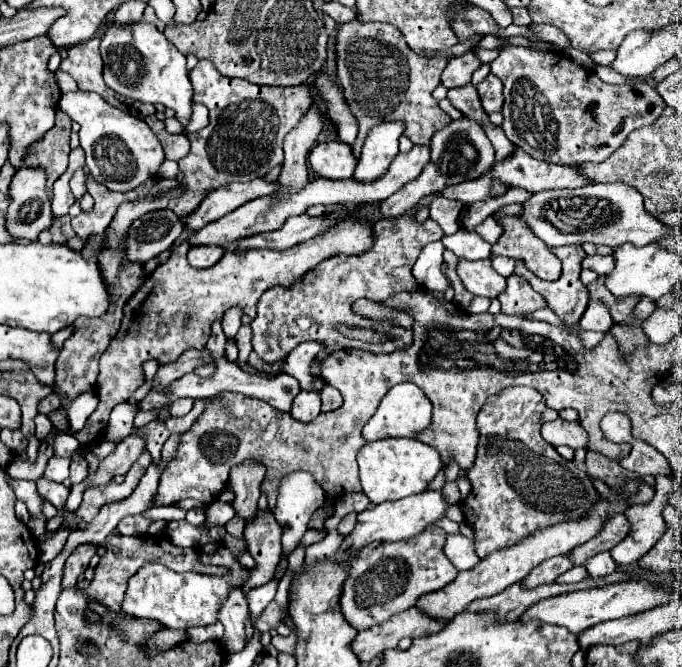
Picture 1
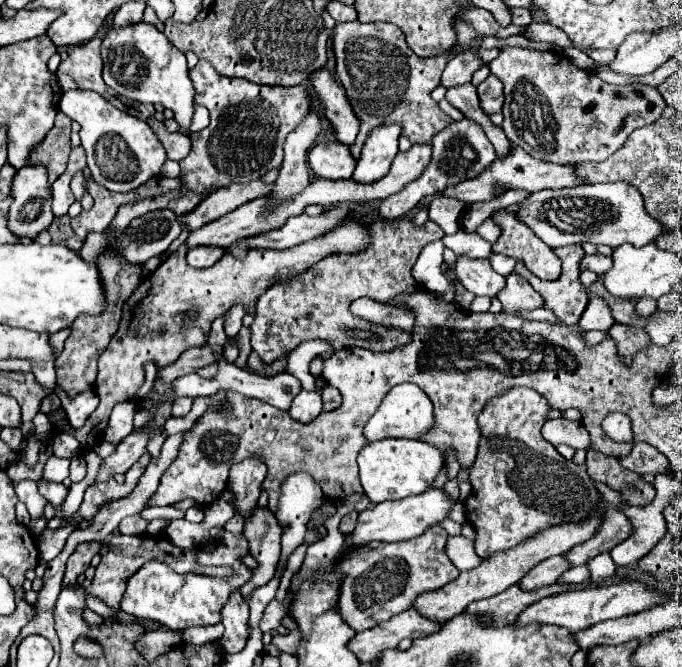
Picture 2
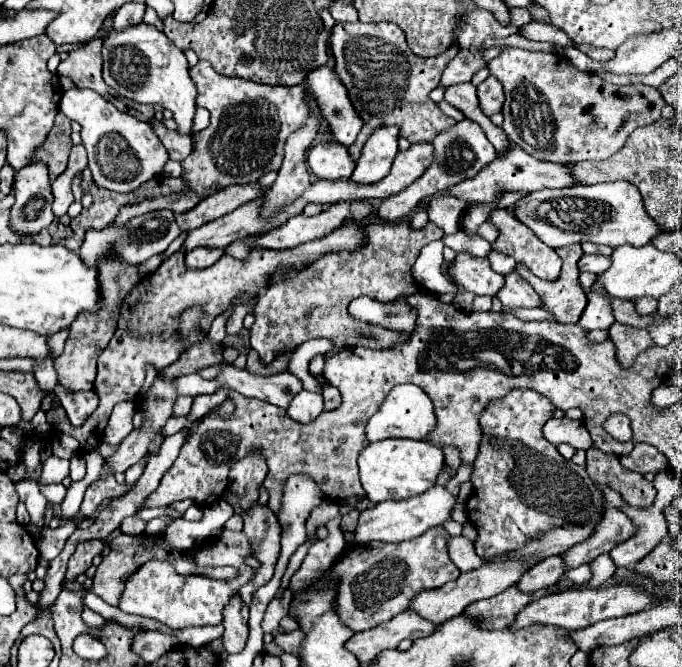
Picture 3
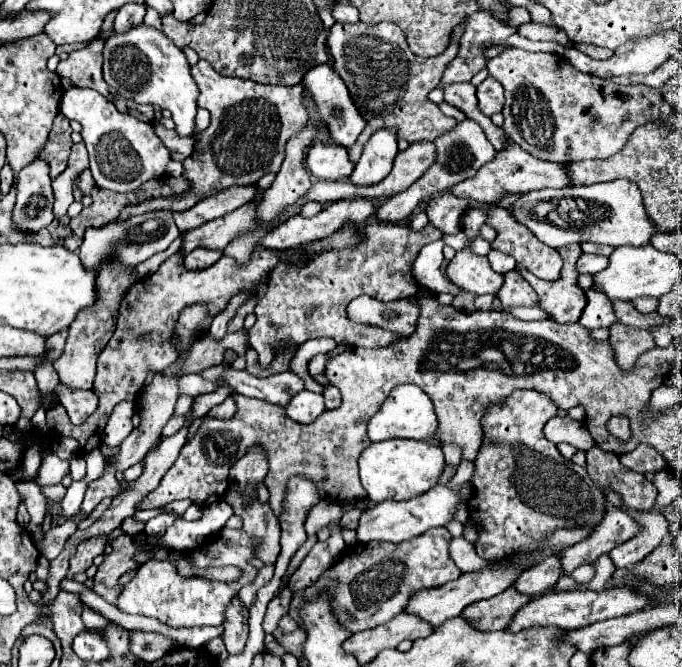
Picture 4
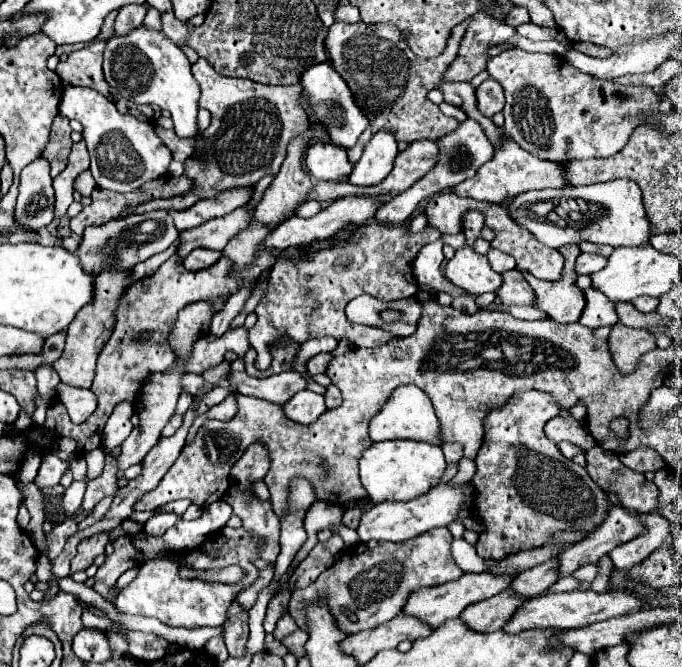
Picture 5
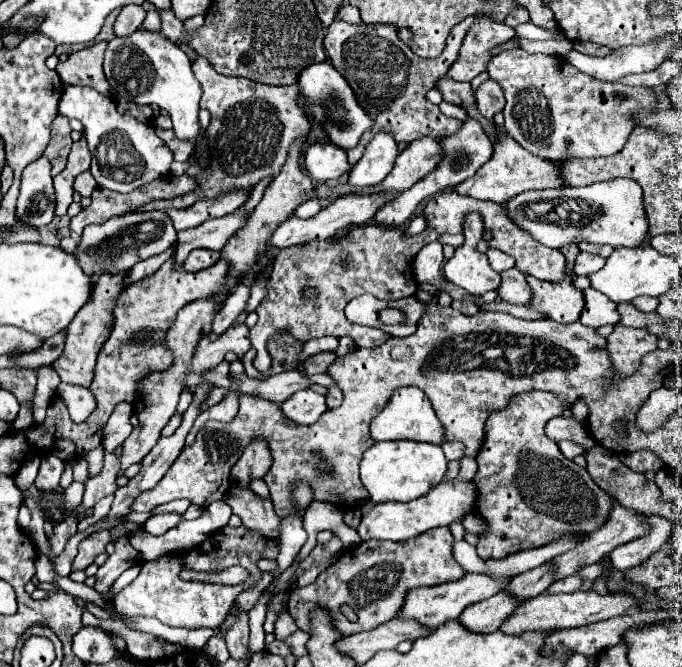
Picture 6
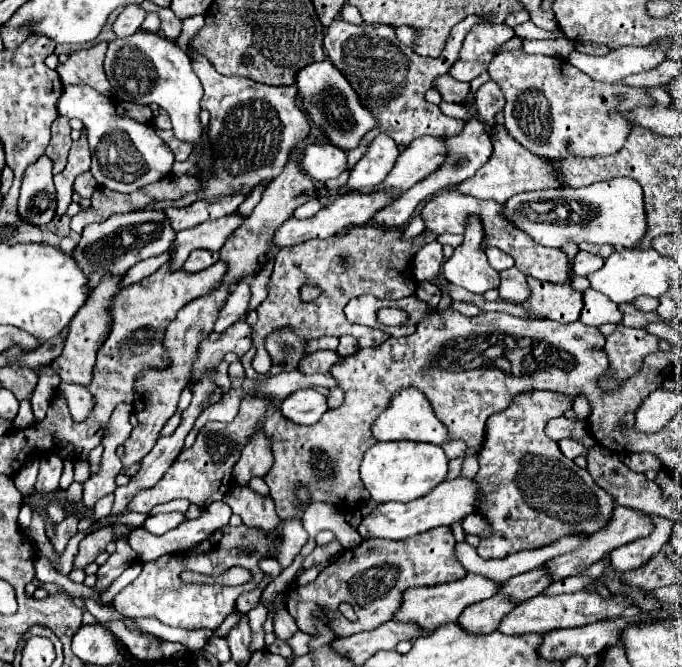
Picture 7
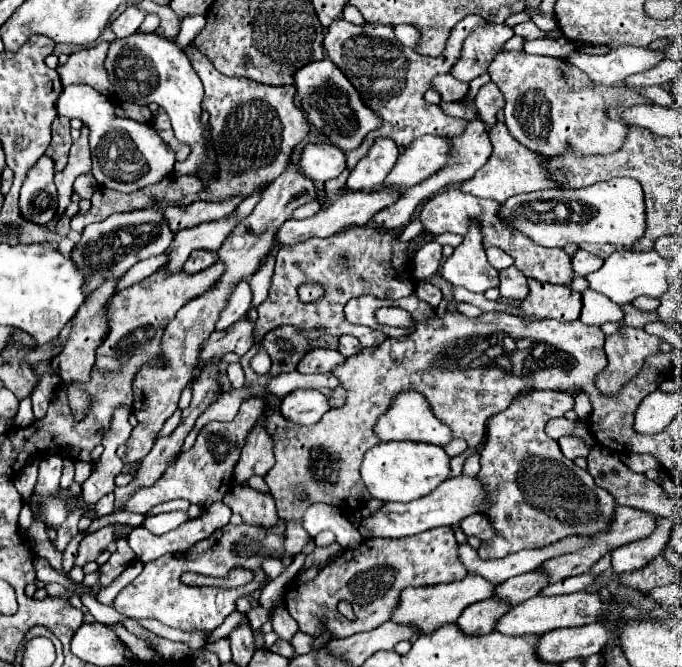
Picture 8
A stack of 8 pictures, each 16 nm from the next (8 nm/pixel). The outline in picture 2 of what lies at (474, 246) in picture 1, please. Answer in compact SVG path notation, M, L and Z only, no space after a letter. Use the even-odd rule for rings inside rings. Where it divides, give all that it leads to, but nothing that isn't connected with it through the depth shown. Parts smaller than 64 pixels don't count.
M463 229L458 230L458 232L452 234L452 236L444 236L442 242L444 242L446 248L450 248L457 256L475 255L475 259L488 258L492 248L492 246L477 233L467 233Z

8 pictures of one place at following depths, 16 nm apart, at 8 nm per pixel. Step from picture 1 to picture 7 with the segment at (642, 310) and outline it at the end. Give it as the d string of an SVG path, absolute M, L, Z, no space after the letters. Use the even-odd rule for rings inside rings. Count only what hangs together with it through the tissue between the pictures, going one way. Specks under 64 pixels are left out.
M640 296L634 300L634 306L642 312L654 312L658 308L658 298L648 298L648 296Z

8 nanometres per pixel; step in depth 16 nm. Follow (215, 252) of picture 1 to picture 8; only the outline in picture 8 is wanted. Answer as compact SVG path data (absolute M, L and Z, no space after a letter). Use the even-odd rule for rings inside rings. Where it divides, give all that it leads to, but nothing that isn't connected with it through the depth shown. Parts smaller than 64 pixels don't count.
M196 250L196 252L192 252L190 258L186 260L184 270L186 270L188 274L196 274L196 272L200 272L200 270L206 270L206 268L212 266L214 262L216 262L216 256L214 256L212 252L208 252L208 250Z

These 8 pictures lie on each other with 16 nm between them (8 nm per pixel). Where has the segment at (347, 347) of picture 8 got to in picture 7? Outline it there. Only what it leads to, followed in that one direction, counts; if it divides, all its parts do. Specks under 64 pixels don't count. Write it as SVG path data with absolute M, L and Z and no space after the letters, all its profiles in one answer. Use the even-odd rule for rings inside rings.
M350 336L340 338L340 346L338 346L338 350L336 350L340 356L348 356L348 354L352 354L354 350L358 350L358 344L356 344L354 338L350 338Z

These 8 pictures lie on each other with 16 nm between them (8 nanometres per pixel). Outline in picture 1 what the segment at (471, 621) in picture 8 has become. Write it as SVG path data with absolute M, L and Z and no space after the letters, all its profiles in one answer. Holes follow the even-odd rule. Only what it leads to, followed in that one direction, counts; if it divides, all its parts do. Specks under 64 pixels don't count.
M614 570L612 574L594 580L592 576L586 576L580 582L574 584L540 584L536 588L526 588L522 582L508 586L506 590L498 592L496 596L488 596L488 598L478 598L470 604L470 610L474 612L488 612L494 610L498 612L500 618L508 618L508 620L516 620L520 618L530 606L534 606L536 602L550 598L550 596L560 596L566 592L576 592L576 590L588 590L588 588L598 588L598 586L606 586L606 584L616 584L622 580L630 580L630 574Z

